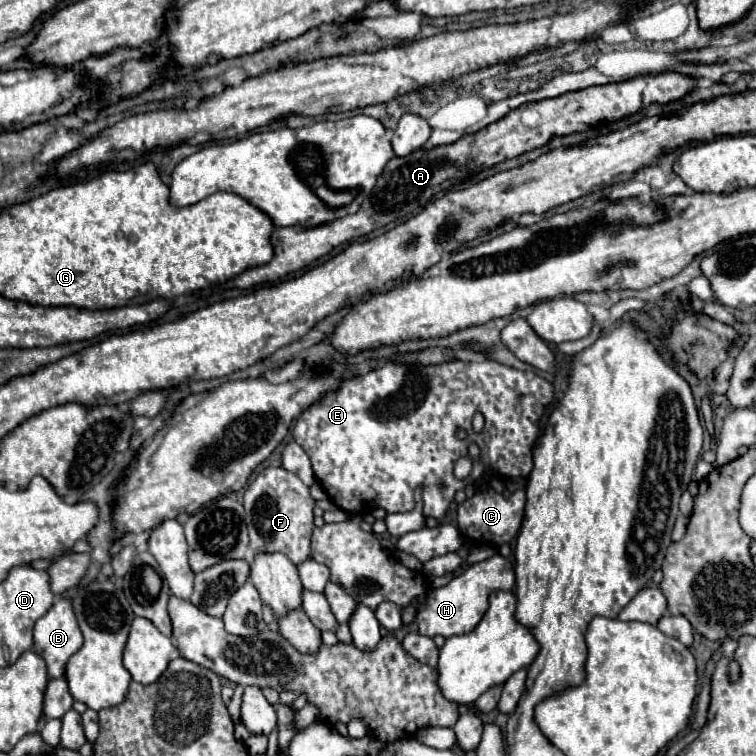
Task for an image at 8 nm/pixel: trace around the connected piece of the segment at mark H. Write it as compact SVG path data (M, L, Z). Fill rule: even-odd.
M495 554L489 560L471 564L461 576L455 576L449 584L441 586L441 588L433 588L427 594L425 604L421 604L415 614L415 624L419 628L419 634L429 636L429 638L441 634L441 636L449 638L449 636L471 632L479 624L479 620L483 618L483 614L489 606L489 602L487 602L489 594L493 590L513 590L513 586L515 586L513 566L501 554Z

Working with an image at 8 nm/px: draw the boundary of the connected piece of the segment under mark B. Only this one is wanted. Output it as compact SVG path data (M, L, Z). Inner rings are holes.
M57 600L49 612L37 620L33 648L47 662L49 678L61 678L65 662L81 648L83 634L77 626L69 600Z

